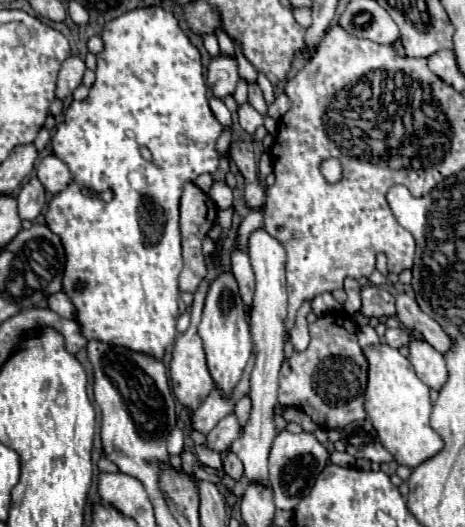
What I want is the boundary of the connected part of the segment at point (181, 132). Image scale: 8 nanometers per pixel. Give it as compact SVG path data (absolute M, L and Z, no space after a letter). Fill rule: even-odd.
M102 31L104 51L96 55L96 81L90 87L90 93L84 101L72 101L70 107L64 113L64 121L58 125L54 137L52 137L52 153L62 159L68 169L72 171L72 183L52 197L48 211L46 211L46 225L62 239L62 245L66 249L66 267L64 267L64 279L62 279L62 291L68 295L68 299L76 307L76 323L80 323L80 329L84 331L86 339L96 339L108 345L120 345L136 353L150 355L154 359L162 359L166 353L166 347L174 343L176 339L176 319L178 319L178 275L182 271L182 251L180 251L180 229L178 229L178 203L182 195L182 187L186 181L194 181L202 173L216 173L220 157L214 149L216 139L222 133L220 121L214 117L208 95L188 95L188 99L180 99L180 103L168 103L168 107L160 107L160 103L152 103L152 99L144 99L144 95L136 95L136 91L128 91L128 87L116 87L116 71L112 71L112 31ZM82 189L90 189L94 195L84 195ZM106 189L114 191L112 201L102 201L98 195ZM82 279L86 281L84 291L76 291L74 283Z

